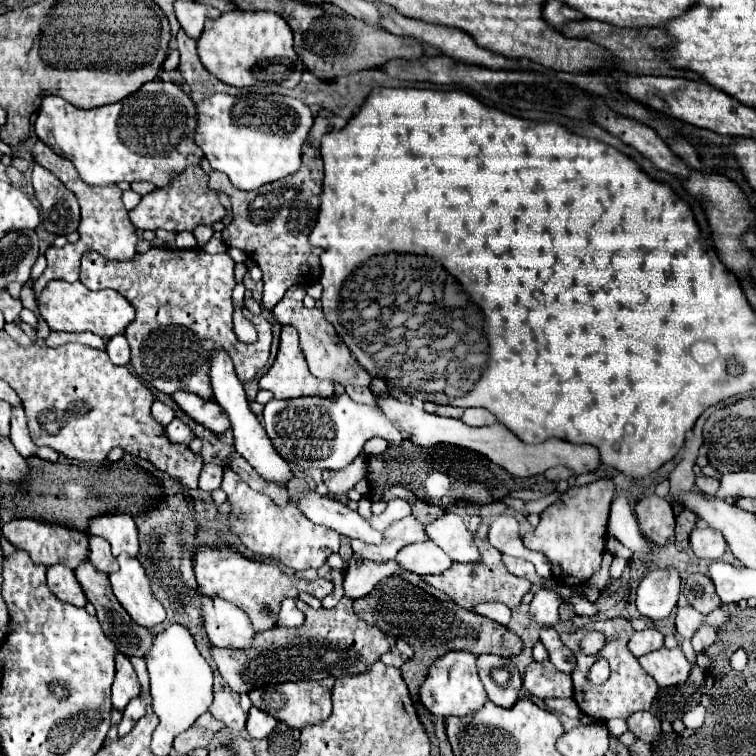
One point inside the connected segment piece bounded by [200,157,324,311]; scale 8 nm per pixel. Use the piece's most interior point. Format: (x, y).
(271, 225)

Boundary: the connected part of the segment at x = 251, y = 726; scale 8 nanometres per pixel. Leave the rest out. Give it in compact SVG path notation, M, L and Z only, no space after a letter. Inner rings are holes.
M252 707L250 713L248 713L248 723L246 723L246 729L250 733L250 737L254 739L262 739L262 737L268 737L268 733L276 727L276 719L262 713L260 709Z

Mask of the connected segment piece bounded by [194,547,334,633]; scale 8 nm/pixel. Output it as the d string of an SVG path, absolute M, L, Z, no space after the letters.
M202 547L202 549L198 549L194 555L194 573L196 573L198 589L202 595L222 597L222 599L234 603L236 607L240 607L248 615L248 619L252 621L252 625L258 633L272 629L276 625L280 603L286 597L298 599L300 593L308 593L316 599L324 599L334 589L332 581L328 581L328 579L302 581L302 579L296 579L294 575L278 573L276 565L250 561L228 547L222 547L222 549L220 547Z

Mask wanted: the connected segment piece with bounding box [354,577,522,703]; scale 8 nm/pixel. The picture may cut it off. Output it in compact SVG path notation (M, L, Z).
M386 577L366 597L360 597L354 601L354 611L362 621L376 625L386 635L406 641L414 649L414 659L402 665L402 675L408 683L410 697L414 703L420 701L418 699L420 685L428 677L430 665L436 659L440 659L444 653L470 651L474 655L492 653L500 657L512 657L522 651L520 637L510 629L506 629L504 625L488 617L482 617L474 611L462 609L452 601L440 601L402 577Z

